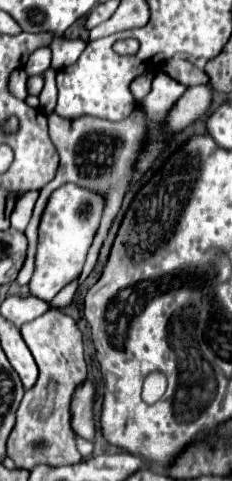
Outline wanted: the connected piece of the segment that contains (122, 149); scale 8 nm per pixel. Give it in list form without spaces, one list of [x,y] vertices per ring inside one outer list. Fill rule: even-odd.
[[[134,111],[128,119],[124,119],[120,123],[112,123],[112,121],[98,119],[98,117],[64,119],[64,117],[58,117],[56,113],[48,115],[50,139],[56,145],[56,151],[60,155],[60,167],[58,167],[56,177],[40,191],[40,197],[38,197],[36,207],[34,207],[34,215],[32,215],[32,219],[30,219],[26,231],[24,231],[26,237],[28,237],[28,253],[26,253],[26,261],[24,261],[24,265],[18,273],[18,279],[16,279],[16,283],[20,287],[28,285],[28,281],[32,277],[32,271],[34,271],[34,253],[36,253],[36,243],[38,243],[36,239],[38,239],[40,215],[42,215],[52,191],[62,187],[64,183],[76,183],[76,185],[82,185],[86,189],[94,189],[94,191],[106,195],[106,209],[104,209],[104,215],[102,215],[102,223],[100,223],[100,229],[94,237],[94,243],[88,251],[88,259],[86,259],[86,265],[84,265],[84,271],[80,275],[78,285],[82,285],[90,277],[90,273],[94,271],[94,265],[98,261],[98,253],[102,249],[102,243],[104,243],[104,239],[106,239],[106,235],[112,227],[112,221],[116,219],[116,215],[120,211],[124,191],[126,191],[126,187],[130,183],[130,177],[132,177],[132,163],[136,159],[136,151],[144,145],[146,137],[148,137],[142,117],[144,117],[144,113]]]

